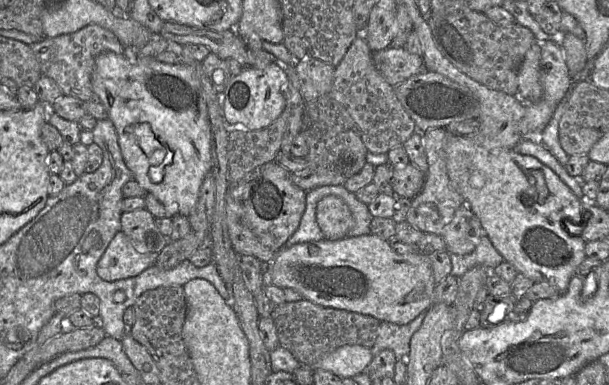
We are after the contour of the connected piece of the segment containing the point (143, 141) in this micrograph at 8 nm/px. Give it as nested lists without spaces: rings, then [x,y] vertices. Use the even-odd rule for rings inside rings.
[[[132,48],[124,54],[100,53],[92,74],[94,94],[108,111],[118,135],[124,162],[135,180],[147,193],[154,195],[172,215],[190,215],[195,206],[204,178],[212,170],[211,131],[206,101],[201,83],[194,70],[183,63],[166,64],[155,57],[137,58]],[[163,165],[162,180],[153,181],[149,168]]]

